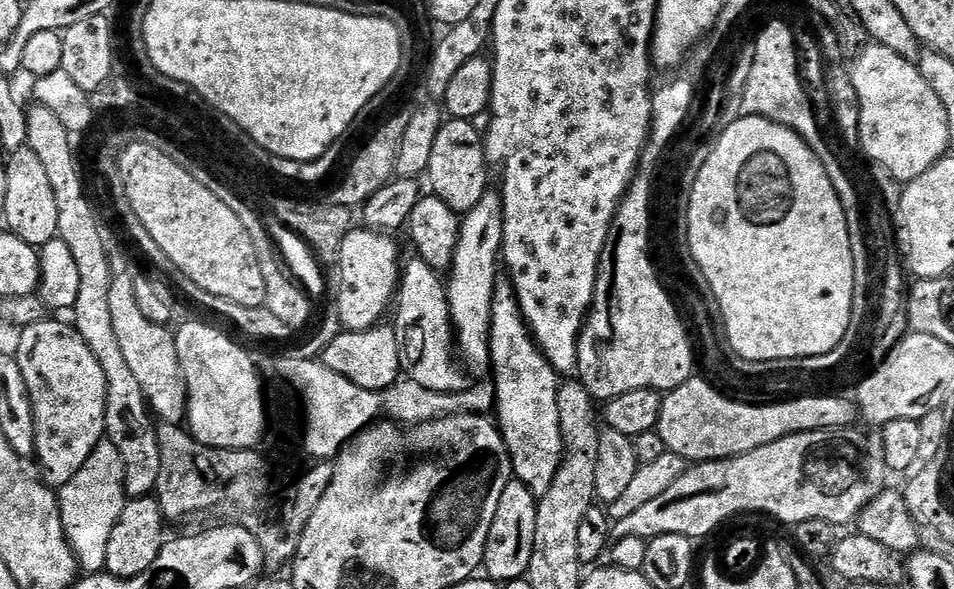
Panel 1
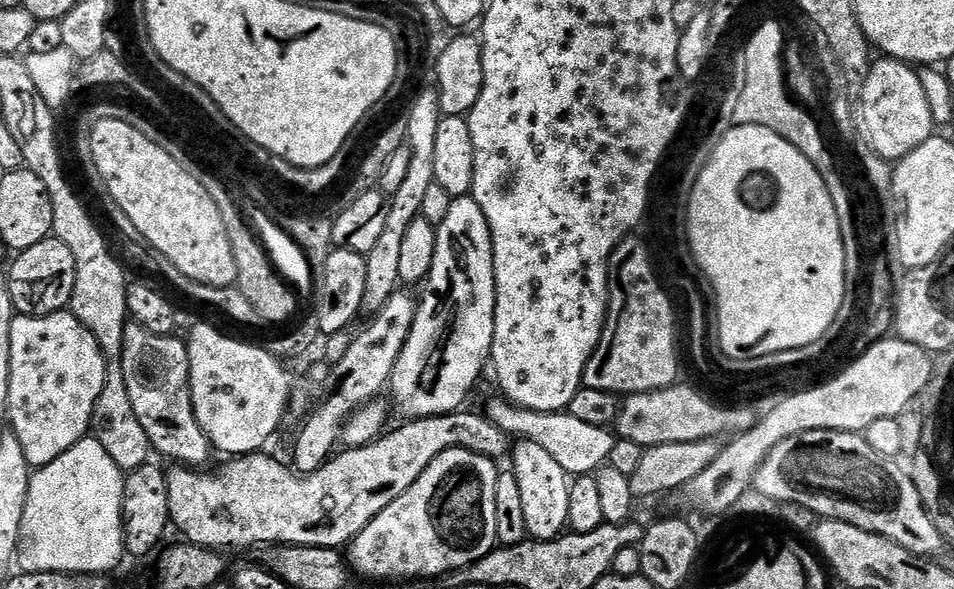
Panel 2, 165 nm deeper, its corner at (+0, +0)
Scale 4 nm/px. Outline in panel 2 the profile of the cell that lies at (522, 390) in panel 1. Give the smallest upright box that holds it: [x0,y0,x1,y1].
[510,442,570,540]

